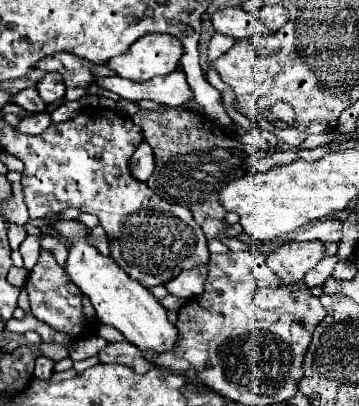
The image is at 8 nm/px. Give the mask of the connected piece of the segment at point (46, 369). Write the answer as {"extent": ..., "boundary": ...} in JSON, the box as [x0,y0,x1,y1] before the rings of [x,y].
{"extent":[34,360,54,380],"boundary":[[[36,360],[36,370],[34,370],[34,378],[42,378],[46,380],[54,370],[54,360]]]}

